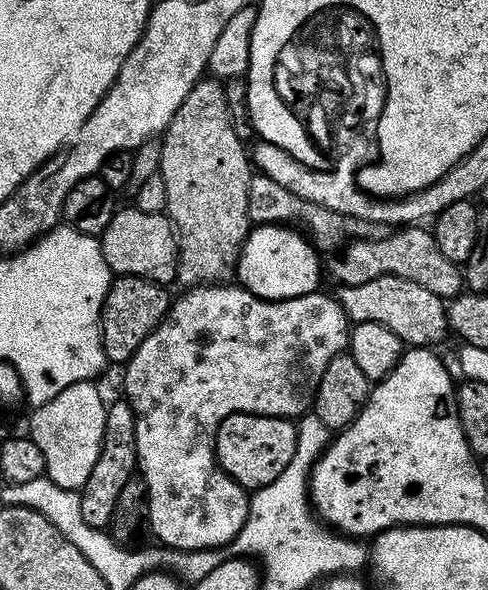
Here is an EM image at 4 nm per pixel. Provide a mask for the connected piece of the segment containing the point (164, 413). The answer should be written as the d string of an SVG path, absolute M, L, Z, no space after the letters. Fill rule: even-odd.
M220 283L217 285L196 285L183 291L180 297L176 296L171 302L163 321L152 333L137 347L137 351L126 361L123 373L123 389L125 399L135 412L135 446L137 447L137 473L147 485L147 521L149 529L155 532L160 546L168 549L217 549L225 547L234 539L247 518L251 506L248 490L241 486L219 466L215 460L215 433L219 425L229 415L234 413L258 413L260 415L286 415L298 419L312 408L315 392L321 383L321 375L325 375L325 367L329 367L329 359L344 352L348 348L349 338L353 328L352 322L347 320L347 312L343 304L334 296L324 291L306 293L293 299L284 301L270 301L264 297L253 295L238 283Z

